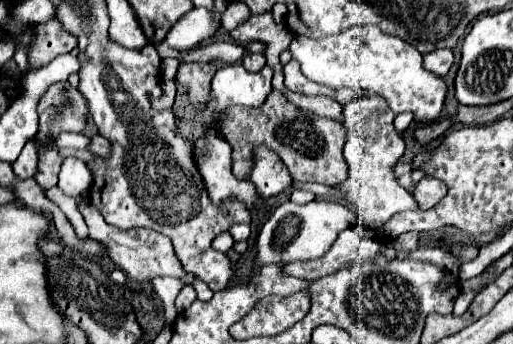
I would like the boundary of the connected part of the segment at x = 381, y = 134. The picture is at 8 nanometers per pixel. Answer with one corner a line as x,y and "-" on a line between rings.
361,95
343,107
343,117
349,131
343,153
349,163
349,179
337,185
341,191
339,199
347,201
365,223
375,223
377,227
385,225
399,211
417,209
415,199
397,183
393,173
393,167
405,151
405,141
393,127
395,113
389,109
387,101
379,95

